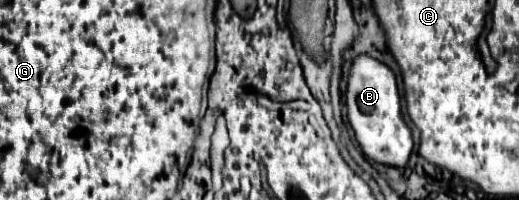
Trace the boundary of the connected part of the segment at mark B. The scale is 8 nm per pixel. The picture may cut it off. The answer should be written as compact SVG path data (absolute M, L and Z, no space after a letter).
M359 54L349 70L345 104L347 104L347 120L355 130L355 138L363 154L377 164L403 168L411 156L413 138L411 130L407 128L401 116L401 98L393 70L367 54Z

